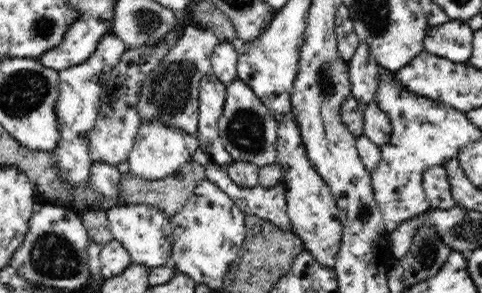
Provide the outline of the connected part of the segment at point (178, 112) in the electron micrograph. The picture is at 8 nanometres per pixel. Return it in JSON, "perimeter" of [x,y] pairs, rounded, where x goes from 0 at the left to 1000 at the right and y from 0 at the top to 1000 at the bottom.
{"perimeter":[[[388,82],[380,96],[363,157],[351,167],[342,198],[332,212],[332,225],[317,235],[297,280],[297,300],[282,355],[295,416],[332,416],[342,430],[373,437],[388,457],[409,457],[409,437],[413,437],[413,287],[425,256],[438,253],[440,191],[454,147],[452,126],[442,116],[440,102],[400,82]]]}

